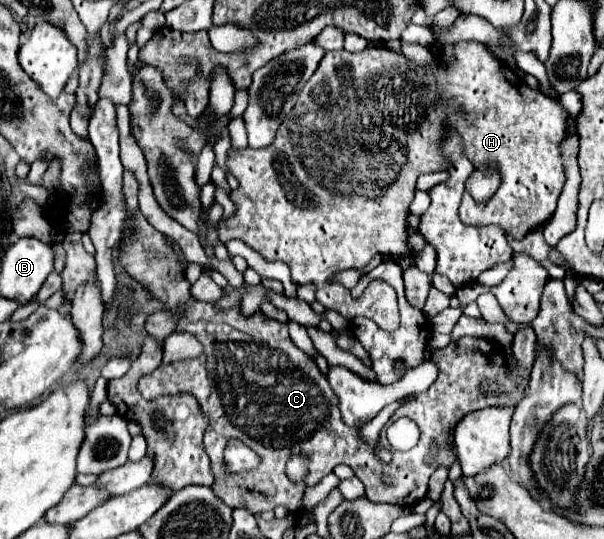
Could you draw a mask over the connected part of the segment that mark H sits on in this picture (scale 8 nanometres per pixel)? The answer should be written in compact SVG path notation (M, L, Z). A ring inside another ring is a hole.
M461 41L455 43L455 61L453 63L445 63L445 69L449 71L449 75L429 75L429 71L417 71L417 67L413 67L413 63L409 63L409 59L405 59L403 55L397 55L389 49L375 49L375 47L367 47L361 53L349 53L345 49L339 51L327 51L325 57L321 59L317 71L311 75L311 79L305 83L305 87L299 93L299 101L295 103L293 111L287 115L289 121L283 121L281 127L277 129L277 135L273 139L271 145L263 147L263 149L229 149L227 153L227 171L233 173L239 181L239 187L231 191L231 201L235 205L235 213L229 219L221 219L217 223L217 233L221 243L227 243L231 239L241 239L245 241L249 247L253 247L255 251L259 251L267 261L283 261L289 265L291 269L291 281L295 285L315 285L315 297L321 305L325 305L327 309L335 309L337 313L341 313L345 319L355 319L355 317L367 317L373 319L377 325L391 325L397 327L399 325L399 311L397 311L397 295L395 290L385 281L376 279L373 280L365 289L363 294L353 299L349 295L349 289L339 285L335 281L335 273L341 273L345 269L351 267L365 267L377 253L381 255L391 255L391 257L399 257L399 255L409 255L409 247L407 247L407 215L409 215L409 205L413 201L413 193L415 193L415 181L421 173L431 173L431 171L443 171L447 167L447 161L441 153L441 139L445 133L445 125L453 125L463 143L465 143L465 155L467 159L477 167L477 169L487 169L487 167L497 167L497 171L501 173L503 181L501 187L497 189L497 193L493 195L493 199L489 203L477 205L474 199L464 192L461 204L459 207L459 217L466 225L485 226L485 225L499 225L505 233L513 235L513 239L523 239L533 227L541 225L543 221L547 221L557 207L557 199L563 191L563 183L565 183L565 165L561 159L561 149L559 145L563 143L565 135L567 135L567 109L539 93L537 89L527 87L527 83L517 81L517 75L501 61L497 61L493 57L493 53L489 53L489 49L477 41Z

